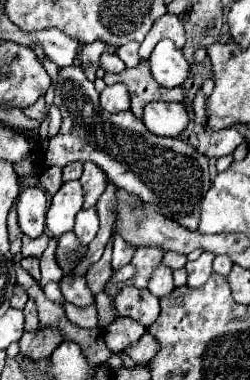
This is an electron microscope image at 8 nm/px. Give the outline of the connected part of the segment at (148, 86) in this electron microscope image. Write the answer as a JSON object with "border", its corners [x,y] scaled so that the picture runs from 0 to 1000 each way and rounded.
{"border":[[[564,158],[556,174],[540,179],[500,179],[476,195],[420,195],[420,221],[452,221],[452,216],[500,216],[516,232],[516,253],[524,253],[524,295],[540,305],[564,311],[572,284],[596,268],[740,268],[740,237],[732,226],[716,232],[652,232],[620,216],[604,184],[596,184],[596,163]]]}

